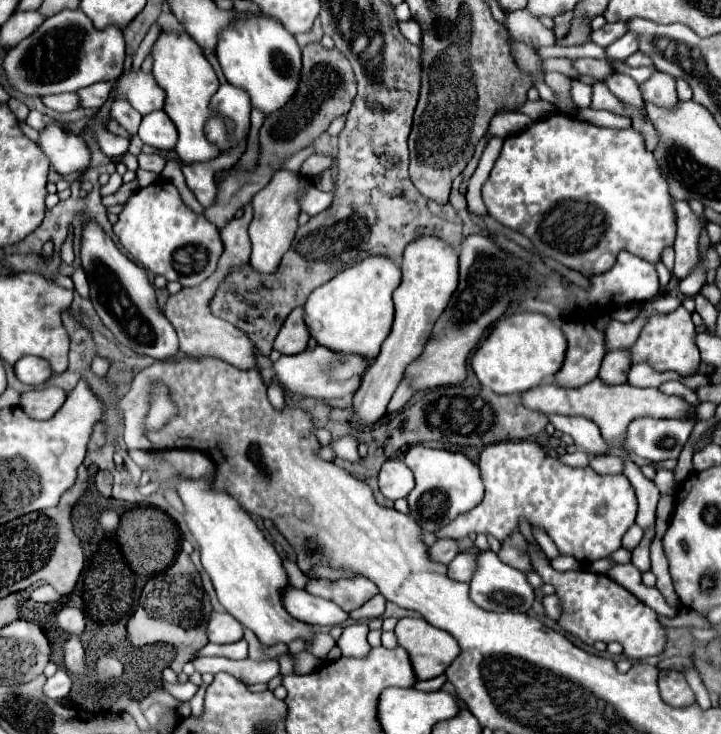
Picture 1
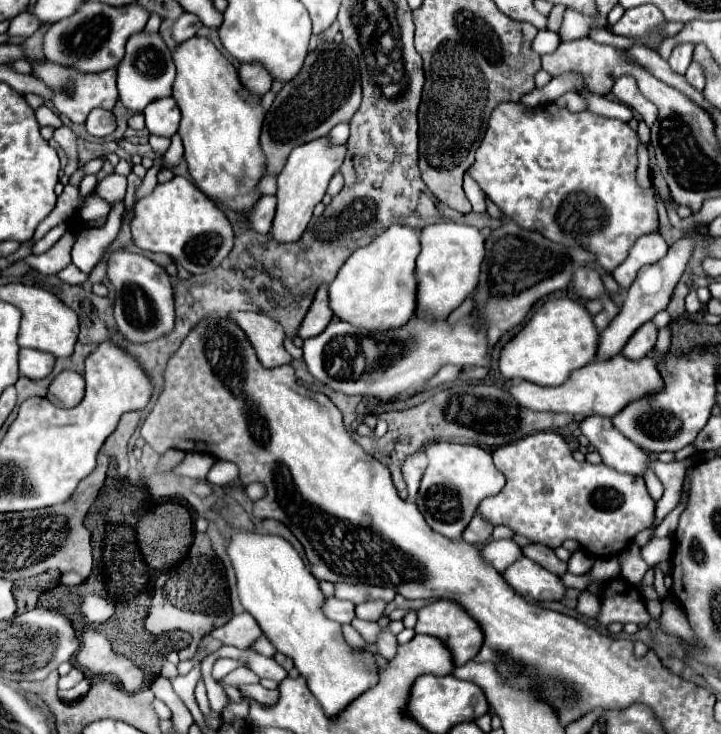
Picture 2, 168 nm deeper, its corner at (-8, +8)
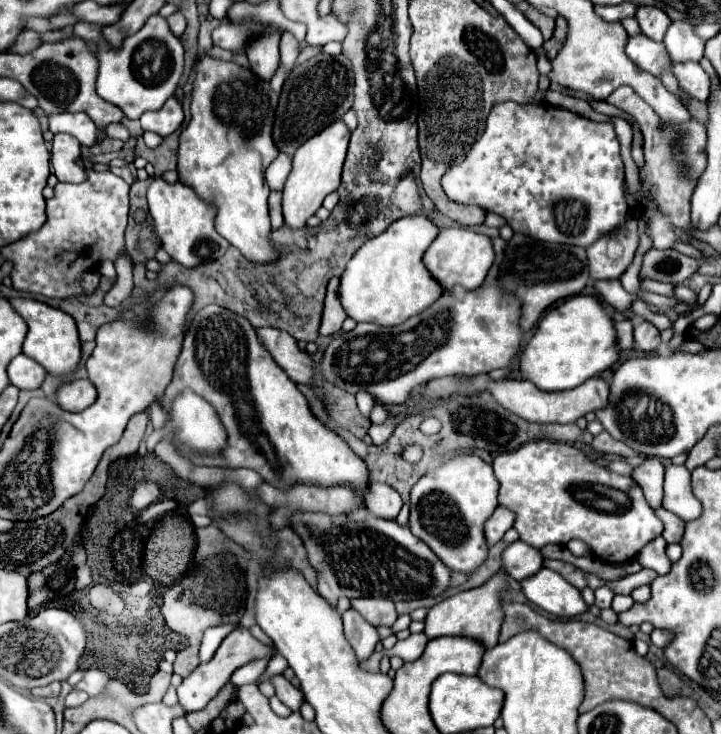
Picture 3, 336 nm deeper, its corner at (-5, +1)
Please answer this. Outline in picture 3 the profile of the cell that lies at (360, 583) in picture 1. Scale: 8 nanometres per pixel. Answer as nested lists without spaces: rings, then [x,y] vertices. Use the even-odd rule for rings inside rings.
[[[360,597],[352,599],[352,609],[356,609],[368,623],[376,625],[386,625],[390,627],[396,621],[396,611],[394,603],[390,599],[374,599],[374,597]]]

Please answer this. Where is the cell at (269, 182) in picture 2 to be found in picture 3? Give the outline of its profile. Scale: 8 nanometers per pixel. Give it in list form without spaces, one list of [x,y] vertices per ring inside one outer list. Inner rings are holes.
[[[280,153],[278,159],[274,159],[272,165],[266,169],[266,183],[268,183],[268,187],[272,191],[282,191],[284,181],[286,181],[286,177],[290,173],[290,167],[292,167],[290,163],[292,163],[290,157],[286,157],[284,153]]]

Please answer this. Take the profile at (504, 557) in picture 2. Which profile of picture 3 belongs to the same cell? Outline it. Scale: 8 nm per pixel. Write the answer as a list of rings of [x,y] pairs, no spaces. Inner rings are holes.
[[[514,541],[502,551],[502,569],[516,581],[534,575],[542,567],[542,555],[538,549],[524,541]]]

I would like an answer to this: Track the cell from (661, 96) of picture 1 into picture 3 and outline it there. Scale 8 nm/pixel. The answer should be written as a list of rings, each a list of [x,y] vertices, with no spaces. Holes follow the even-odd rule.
[[[676,21],[668,27],[664,45],[674,62],[700,61],[704,55],[704,39],[694,33],[694,27],[682,21]]]

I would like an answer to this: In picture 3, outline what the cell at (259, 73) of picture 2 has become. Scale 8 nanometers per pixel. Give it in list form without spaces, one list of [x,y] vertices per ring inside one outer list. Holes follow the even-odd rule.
[[[272,31],[270,35],[254,39],[246,47],[246,55],[250,61],[250,69],[260,77],[270,81],[272,75],[278,69],[278,43],[280,43],[280,33]]]

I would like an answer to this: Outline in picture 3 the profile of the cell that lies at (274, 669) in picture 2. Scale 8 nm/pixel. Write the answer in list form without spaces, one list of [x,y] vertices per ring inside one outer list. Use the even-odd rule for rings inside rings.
[[[272,675],[272,677],[270,677],[270,683],[272,683],[274,689],[276,689],[276,697],[278,697],[284,705],[288,705],[292,711],[298,711],[298,709],[300,709],[300,703],[302,703],[304,695],[302,695],[302,691],[296,689],[284,675]]]

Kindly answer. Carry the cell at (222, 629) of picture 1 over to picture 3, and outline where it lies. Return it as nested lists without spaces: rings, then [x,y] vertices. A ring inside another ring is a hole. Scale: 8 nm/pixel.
[[[236,627],[232,633],[228,633],[228,635],[224,637],[224,641],[220,643],[220,647],[218,647],[216,655],[212,657],[212,661],[204,663],[204,665],[198,665],[198,667],[182,681],[182,685],[178,687],[180,705],[182,705],[188,713],[206,707],[206,703],[208,703],[212,697],[216,697],[216,693],[228,683],[230,675],[232,675],[238,667],[242,667],[242,665],[246,665],[246,663],[250,663],[250,661],[254,661],[254,659],[266,657],[268,653],[270,653],[270,649],[268,649],[266,645],[262,645],[258,639],[254,639],[248,629]]]

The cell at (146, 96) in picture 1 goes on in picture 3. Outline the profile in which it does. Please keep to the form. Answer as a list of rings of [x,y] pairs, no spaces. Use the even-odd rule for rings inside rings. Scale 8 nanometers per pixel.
[[[152,15],[138,33],[124,39],[120,51],[102,43],[98,29],[100,25],[90,23],[74,25],[74,37],[98,43],[98,95],[120,107],[128,119],[140,119],[144,111],[160,109],[166,103],[166,99],[174,93],[184,71],[182,43],[178,37],[170,33],[166,19],[162,19],[160,15]]]

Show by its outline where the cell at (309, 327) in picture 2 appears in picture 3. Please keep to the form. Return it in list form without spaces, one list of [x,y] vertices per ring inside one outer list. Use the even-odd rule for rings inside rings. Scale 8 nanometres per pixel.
[[[332,277],[330,283],[328,283],[326,299],[324,299],[322,323],[320,323],[318,335],[326,337],[326,335],[338,333],[344,319],[346,319],[346,313],[344,313],[344,309],[342,309],[342,305],[340,305],[340,299],[338,299],[338,277]]]

